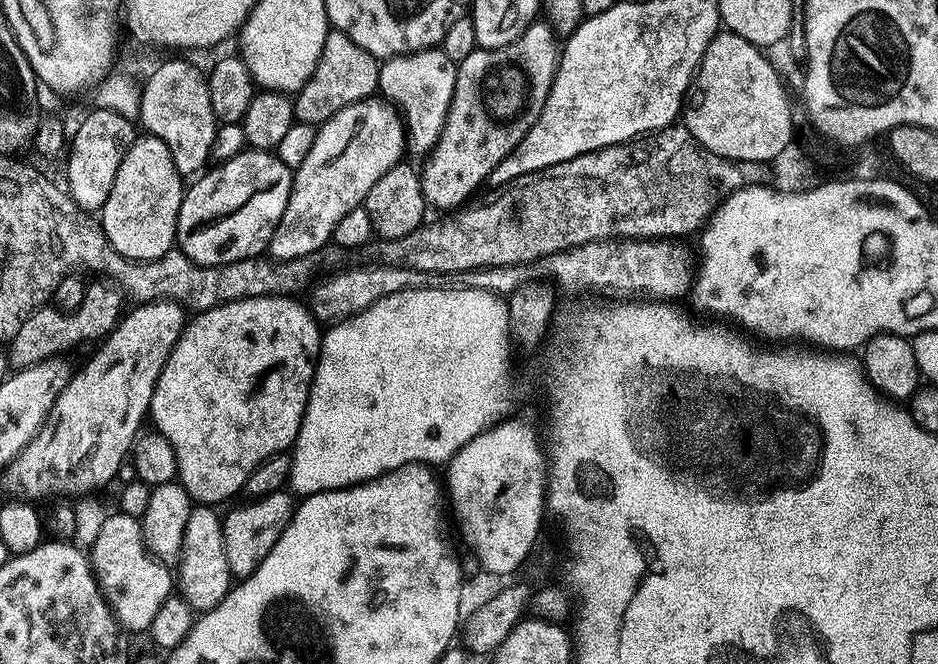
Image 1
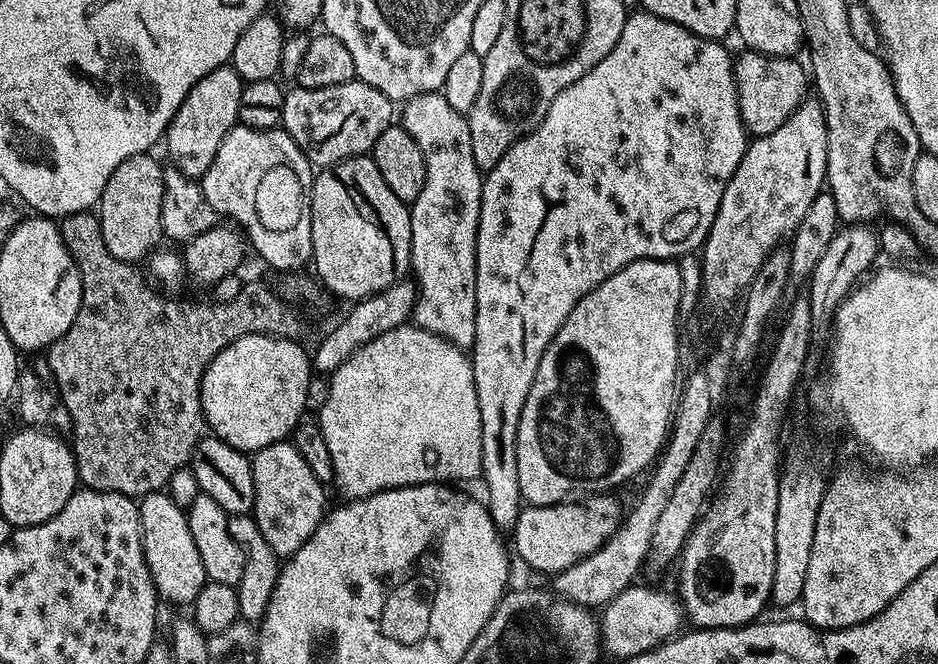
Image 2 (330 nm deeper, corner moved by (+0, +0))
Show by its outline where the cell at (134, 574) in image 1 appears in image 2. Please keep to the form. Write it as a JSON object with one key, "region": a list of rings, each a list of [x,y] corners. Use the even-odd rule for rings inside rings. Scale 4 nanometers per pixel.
{"region":[[[157,490],[139,501],[138,519],[144,565],[148,568],[148,577],[157,597],[161,601],[173,600],[176,604],[191,605],[198,590],[206,583],[206,577],[193,540],[189,537],[185,509],[179,508],[167,491]]]}

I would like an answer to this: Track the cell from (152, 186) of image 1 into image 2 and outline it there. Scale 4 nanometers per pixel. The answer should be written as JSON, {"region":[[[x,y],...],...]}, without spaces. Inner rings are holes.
{"region":[[[152,154],[131,156],[110,174],[110,182],[100,195],[98,219],[106,250],[114,258],[129,262],[140,262],[144,255],[157,251],[156,243],[164,236],[162,224],[162,206],[164,196],[165,169],[160,168]]]}

